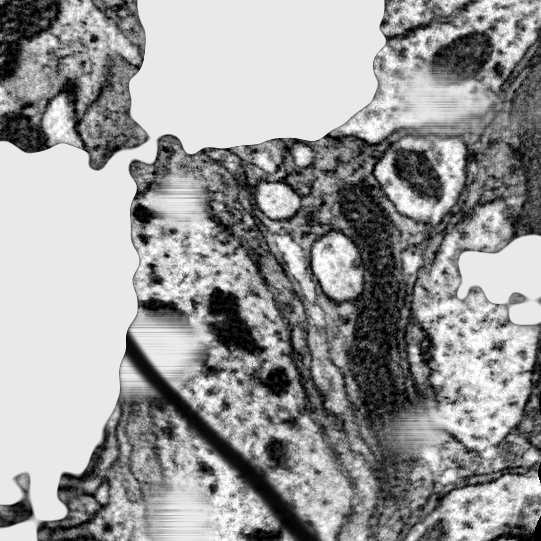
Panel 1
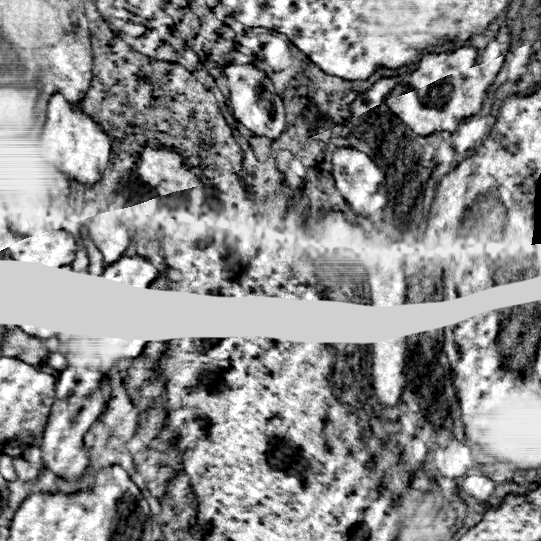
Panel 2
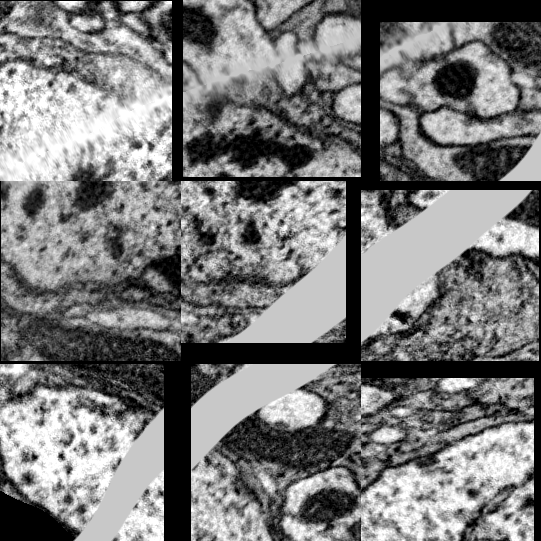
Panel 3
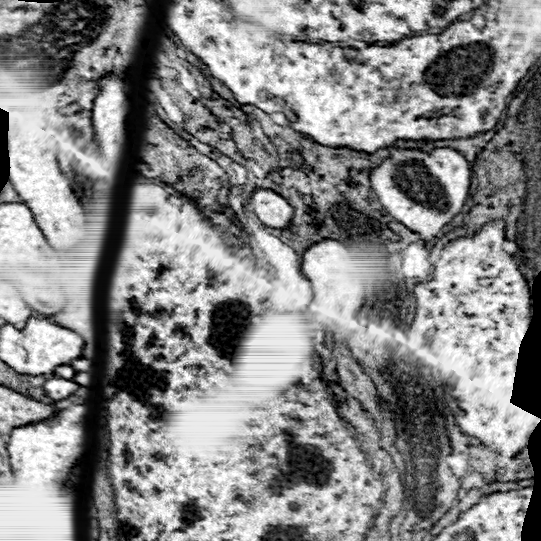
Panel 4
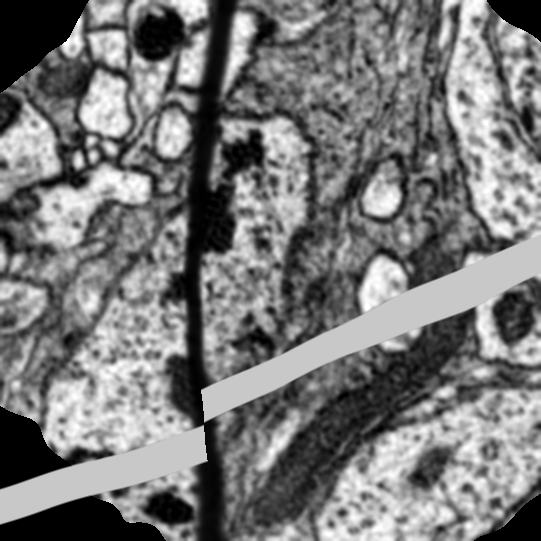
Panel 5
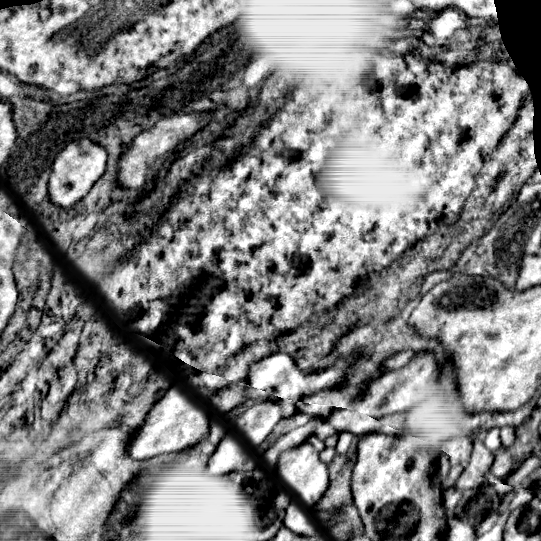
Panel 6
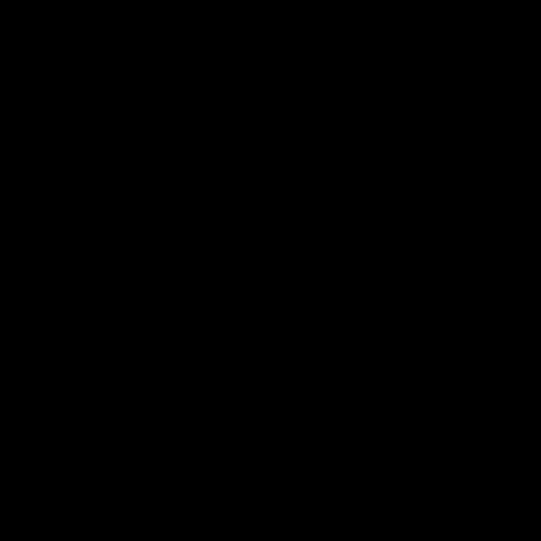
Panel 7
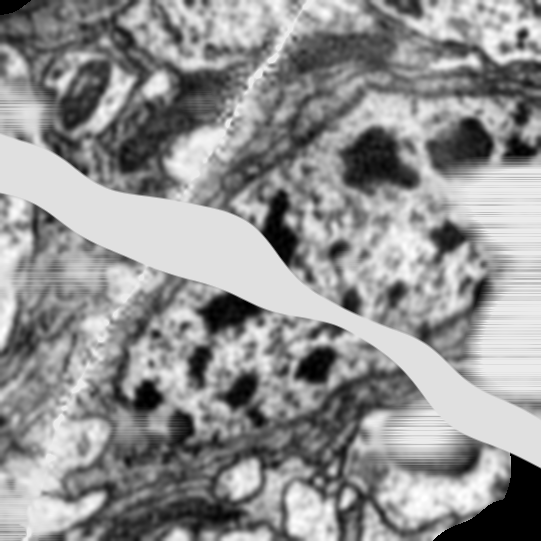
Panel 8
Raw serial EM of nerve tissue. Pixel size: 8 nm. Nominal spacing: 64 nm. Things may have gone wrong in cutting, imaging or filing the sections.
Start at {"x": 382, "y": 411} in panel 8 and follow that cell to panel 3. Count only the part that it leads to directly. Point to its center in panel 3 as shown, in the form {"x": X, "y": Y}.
{"x": 211, "y": 22}

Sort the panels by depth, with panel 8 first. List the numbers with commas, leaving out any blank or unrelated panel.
8, 4, 1, 3, 5, 6, 2

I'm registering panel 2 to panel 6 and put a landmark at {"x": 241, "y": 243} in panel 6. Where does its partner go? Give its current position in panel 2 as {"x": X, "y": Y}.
{"x": 261, "y": 354}

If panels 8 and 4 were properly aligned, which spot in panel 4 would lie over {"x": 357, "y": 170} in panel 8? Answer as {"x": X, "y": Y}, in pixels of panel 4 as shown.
{"x": 297, "y": 445}

